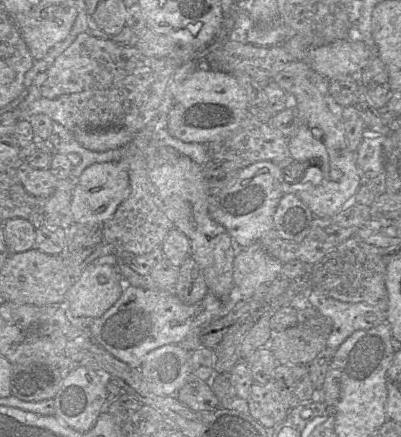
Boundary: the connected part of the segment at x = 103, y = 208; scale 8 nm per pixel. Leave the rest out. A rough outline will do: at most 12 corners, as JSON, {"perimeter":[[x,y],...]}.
{"perimeter":[[120,161],[75,180],[72,222],[105,223],[129,195]]}

